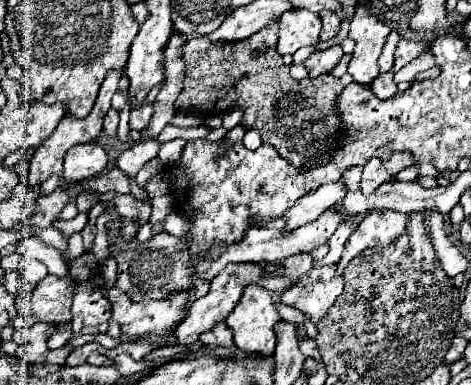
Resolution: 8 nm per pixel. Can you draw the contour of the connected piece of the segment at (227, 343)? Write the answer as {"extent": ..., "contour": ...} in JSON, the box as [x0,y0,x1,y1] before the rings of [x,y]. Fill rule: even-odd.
{"extent":[200,321,236,352],"contour":[[[224,321],[217,323],[208,333],[204,333],[200,337],[200,341],[204,345],[216,345],[228,348],[231,352],[236,350],[233,342],[232,330],[225,324]]]}

